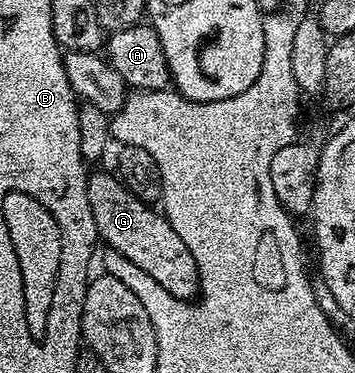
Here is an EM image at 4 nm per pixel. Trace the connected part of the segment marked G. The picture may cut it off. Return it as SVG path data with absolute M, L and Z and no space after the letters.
M99 171L96 175L95 172L88 174L87 192L97 233L104 244L107 242L106 246L110 250L131 259L134 265L149 273L157 285L169 289L173 297L191 301L198 296L197 262L167 220L166 214L160 213L154 206L142 203L115 173L106 175Z

